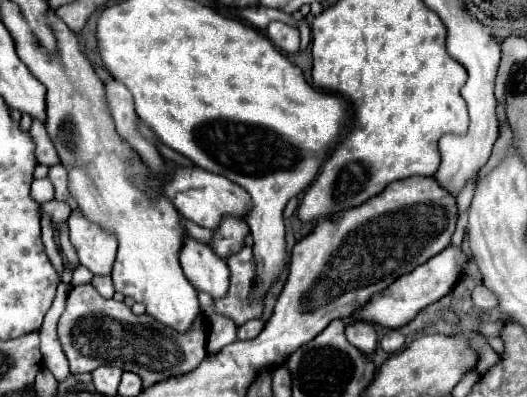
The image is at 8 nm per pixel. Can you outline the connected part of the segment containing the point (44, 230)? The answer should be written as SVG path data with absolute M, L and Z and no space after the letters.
M45 215L41 218L41 237L47 256L61 277L60 274L63 273L64 269L63 256L59 250L58 244L56 243L53 223L51 222L51 219Z

